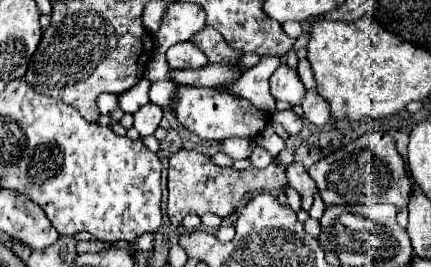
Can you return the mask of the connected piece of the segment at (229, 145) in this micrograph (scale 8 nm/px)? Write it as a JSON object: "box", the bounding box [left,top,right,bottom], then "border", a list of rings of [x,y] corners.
{"box":[221,138,253,160],"border":[[[229,138],[229,140],[221,142],[221,150],[233,160],[243,160],[243,158],[249,158],[253,152],[253,140]]]}

